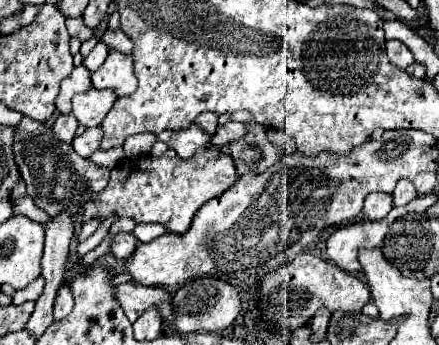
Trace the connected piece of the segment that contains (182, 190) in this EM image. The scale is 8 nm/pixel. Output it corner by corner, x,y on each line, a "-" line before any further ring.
167,149
159,159
151,159
149,155
139,157
135,161
125,159
111,171
109,185
103,189
103,193
99,193
99,197
95,201
85,205
83,221
89,221
95,215
101,215
105,219
115,213
117,217
133,217
137,223
161,223
169,233
181,235
181,233
189,231
191,221
193,221
195,213
199,211
199,207
203,203
207,203
209,199
219,197
235,181
237,181
237,173
235,173
235,163
231,161
231,157
217,155
213,149
203,151
203,153
199,153
199,157
193,157
193,159
179,159
173,149

